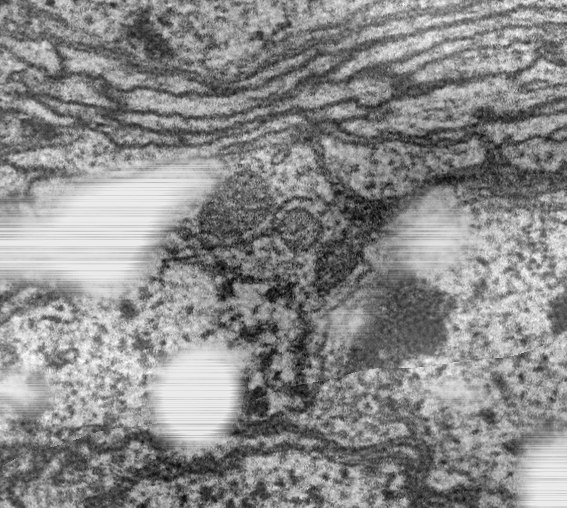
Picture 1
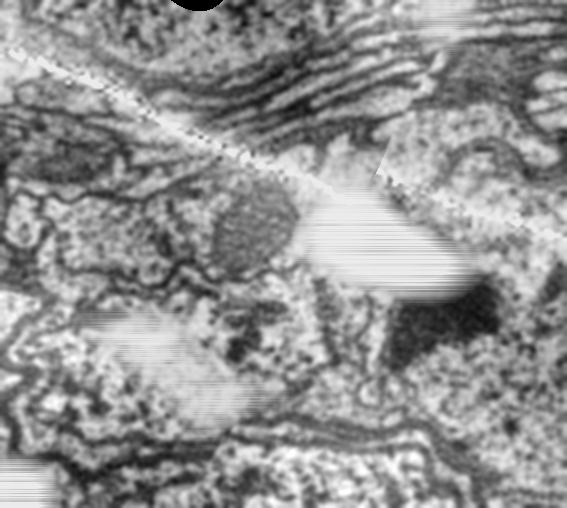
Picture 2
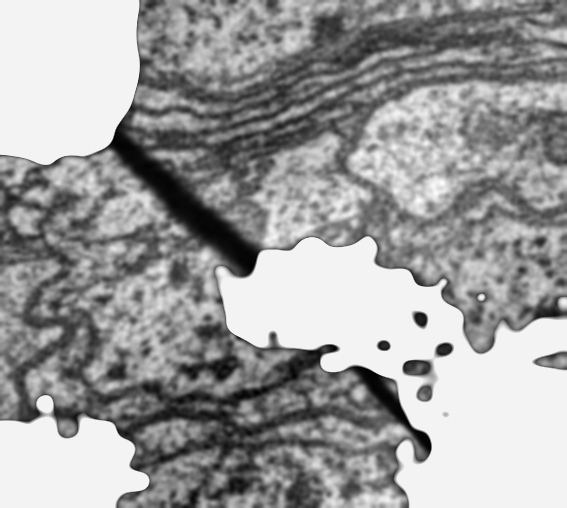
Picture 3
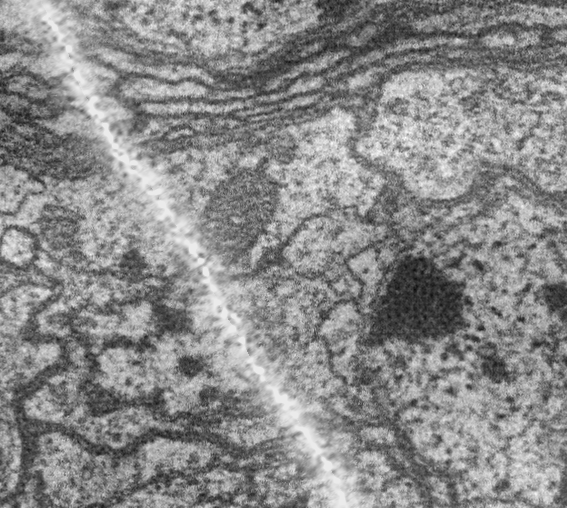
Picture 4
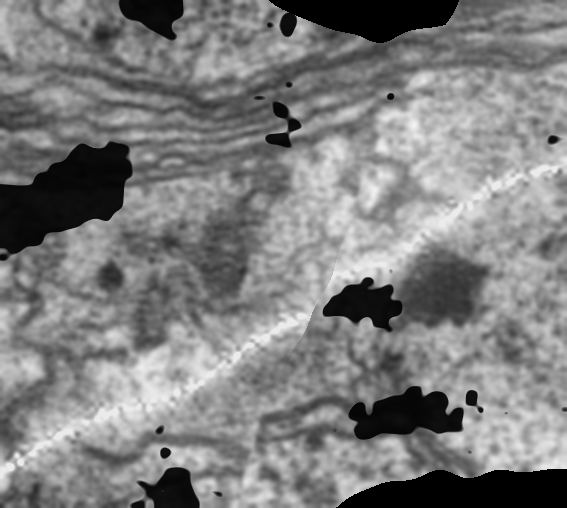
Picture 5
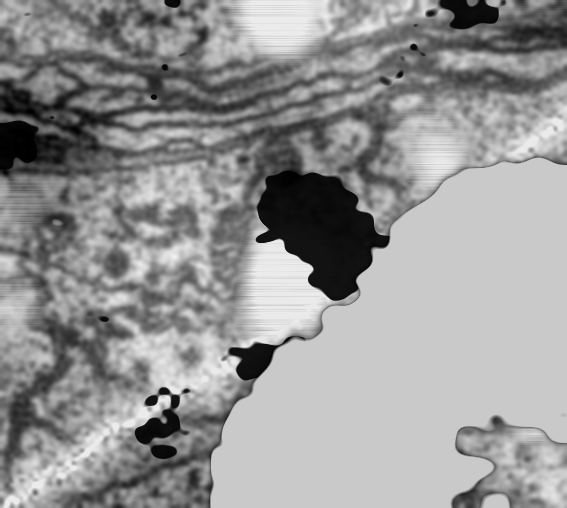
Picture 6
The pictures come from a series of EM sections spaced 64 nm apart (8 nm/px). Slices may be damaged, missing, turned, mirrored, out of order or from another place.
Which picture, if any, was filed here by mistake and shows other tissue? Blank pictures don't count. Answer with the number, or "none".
none

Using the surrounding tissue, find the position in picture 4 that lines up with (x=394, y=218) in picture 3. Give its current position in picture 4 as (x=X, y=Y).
(x=398, y=200)

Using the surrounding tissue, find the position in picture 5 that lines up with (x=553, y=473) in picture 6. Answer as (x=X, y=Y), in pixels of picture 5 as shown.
(x=560, y=458)

